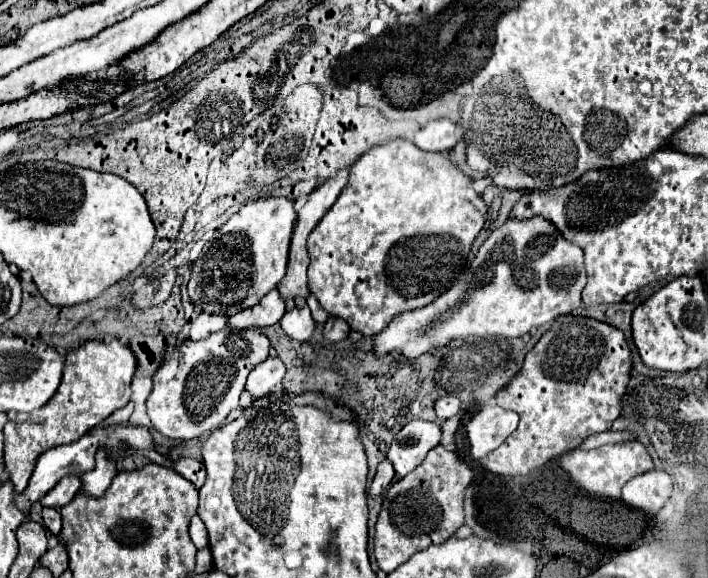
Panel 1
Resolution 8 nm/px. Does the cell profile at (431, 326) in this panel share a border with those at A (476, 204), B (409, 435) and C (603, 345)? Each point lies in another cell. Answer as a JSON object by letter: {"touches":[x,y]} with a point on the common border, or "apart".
{"A":{"touches":[423,306]},"B":"apart","C":{"touches":[559,316]}}

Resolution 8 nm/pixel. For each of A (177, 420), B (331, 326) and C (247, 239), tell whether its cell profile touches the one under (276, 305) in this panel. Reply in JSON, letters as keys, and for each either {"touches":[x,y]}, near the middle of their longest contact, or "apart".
{"A":{"touches":[243,328]},"B":"apart","C":{"touches":[253,305]}}

